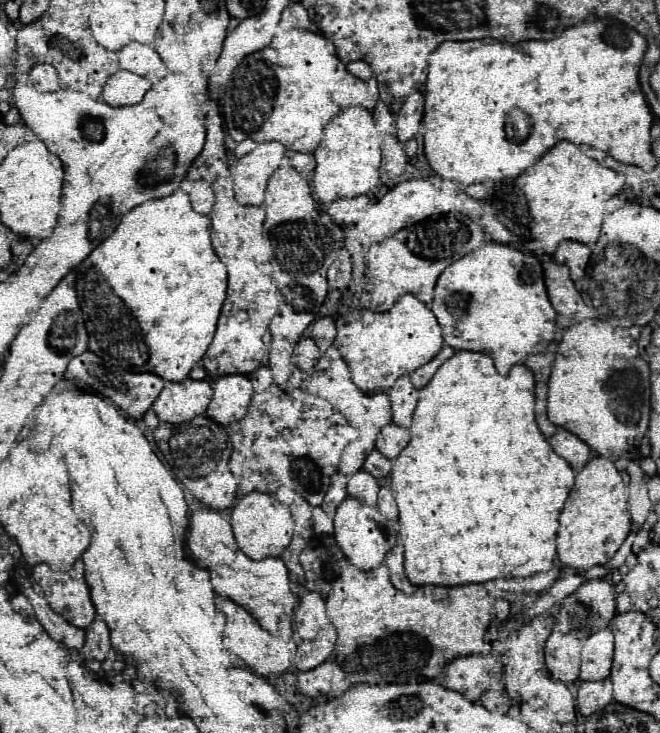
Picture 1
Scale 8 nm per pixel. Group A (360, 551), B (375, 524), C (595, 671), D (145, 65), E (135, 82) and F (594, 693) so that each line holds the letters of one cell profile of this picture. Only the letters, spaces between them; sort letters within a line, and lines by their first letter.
A B
C
D
E
F

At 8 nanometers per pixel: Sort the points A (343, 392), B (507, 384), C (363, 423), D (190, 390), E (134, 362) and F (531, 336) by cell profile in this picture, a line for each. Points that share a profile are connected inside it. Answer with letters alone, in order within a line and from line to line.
A C
B
D
E
F

